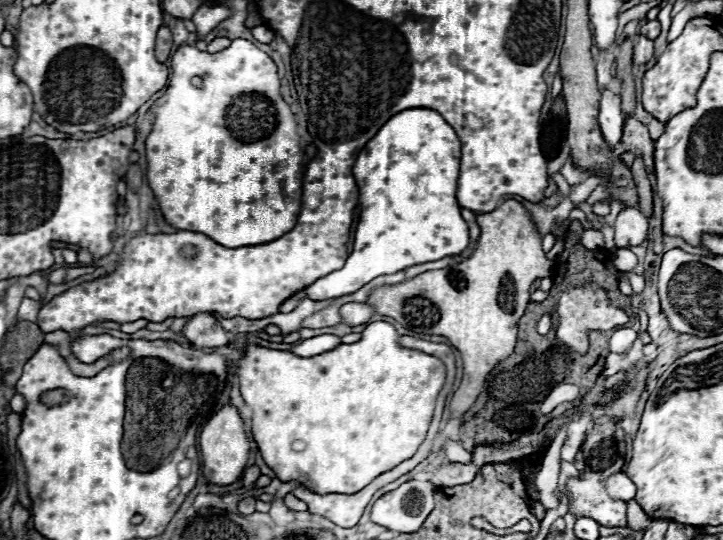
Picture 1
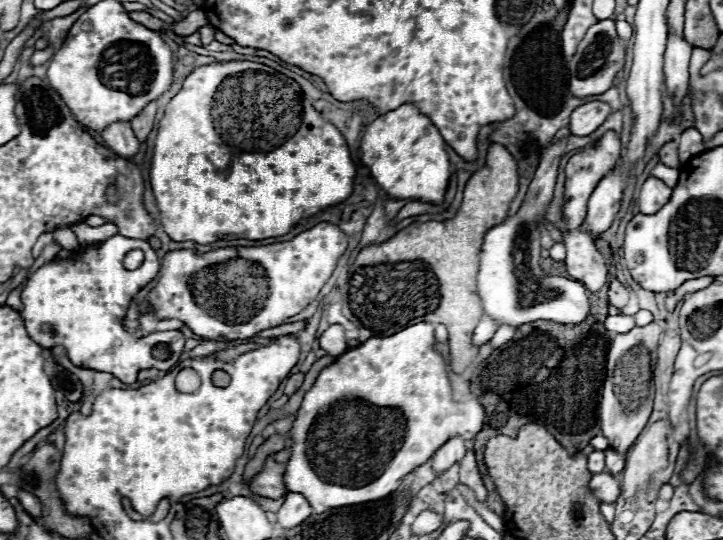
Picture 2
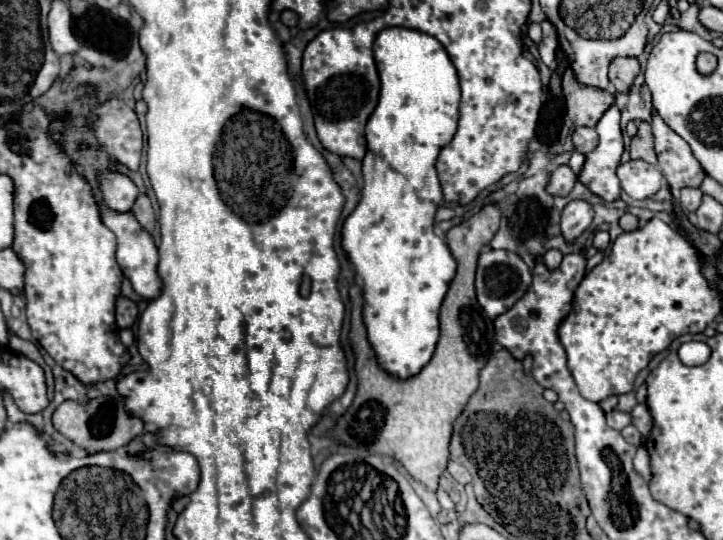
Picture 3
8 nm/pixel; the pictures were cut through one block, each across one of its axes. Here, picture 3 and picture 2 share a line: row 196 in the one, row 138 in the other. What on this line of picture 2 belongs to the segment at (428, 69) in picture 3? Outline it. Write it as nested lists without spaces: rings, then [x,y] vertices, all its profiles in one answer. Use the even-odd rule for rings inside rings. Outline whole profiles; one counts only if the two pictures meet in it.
[[[402,104],[364,128],[362,162],[370,168],[376,182],[394,198],[426,202],[440,202],[444,198],[450,178],[450,162],[444,150],[444,140],[434,124],[412,104]]]

